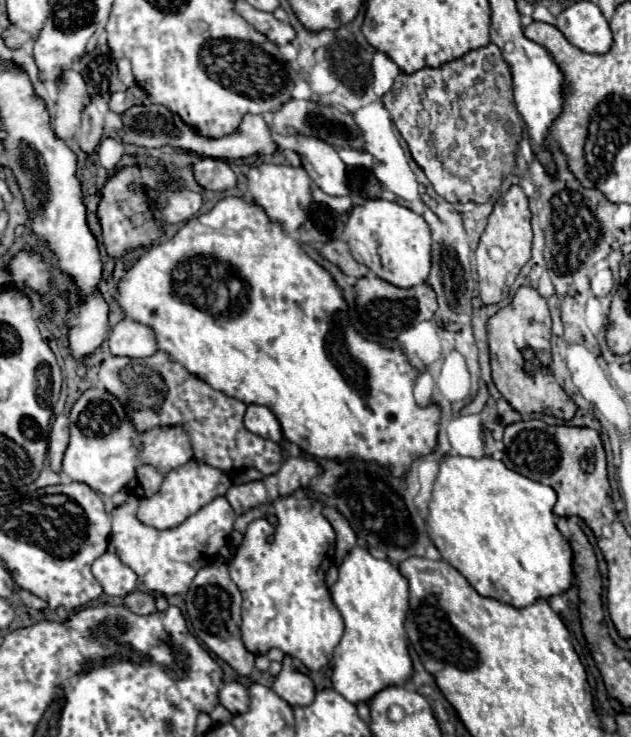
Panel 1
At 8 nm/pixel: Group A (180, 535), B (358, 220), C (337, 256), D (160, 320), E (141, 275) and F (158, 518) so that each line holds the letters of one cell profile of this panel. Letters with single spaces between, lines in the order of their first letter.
A
B
C
D E
F

